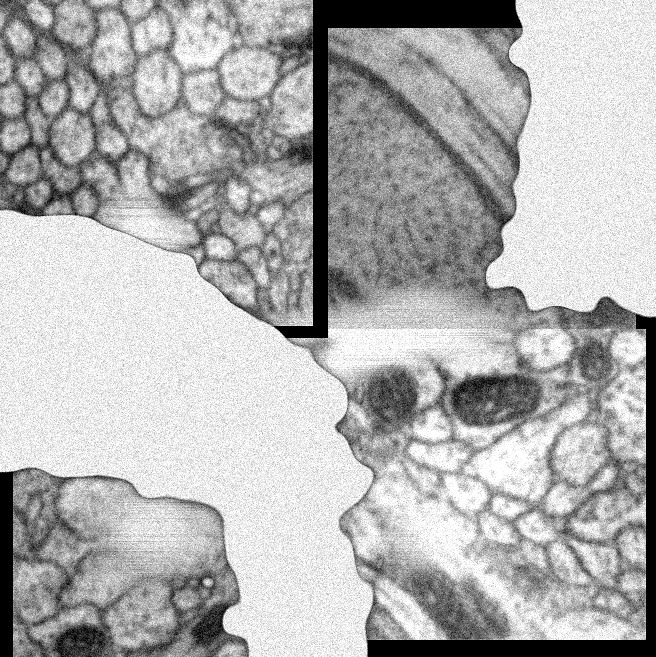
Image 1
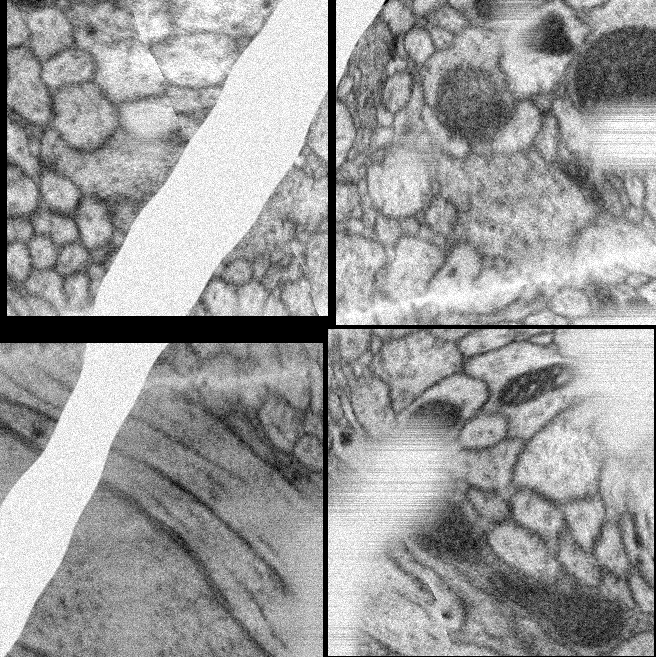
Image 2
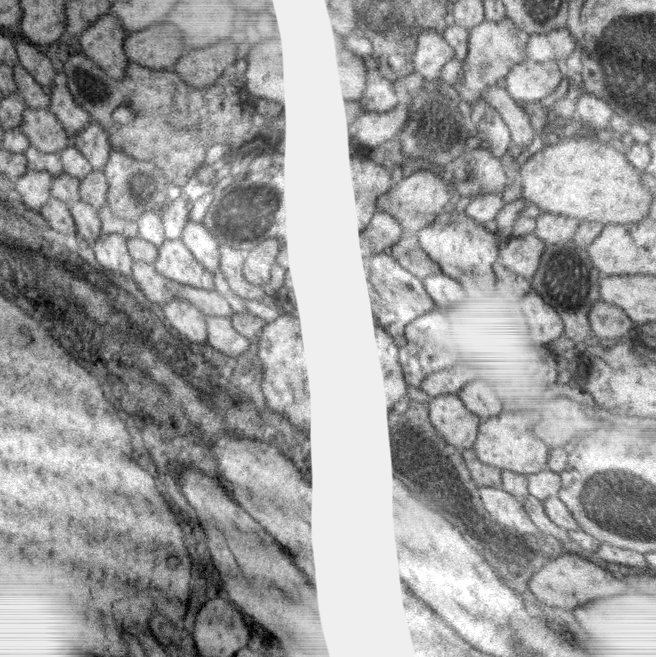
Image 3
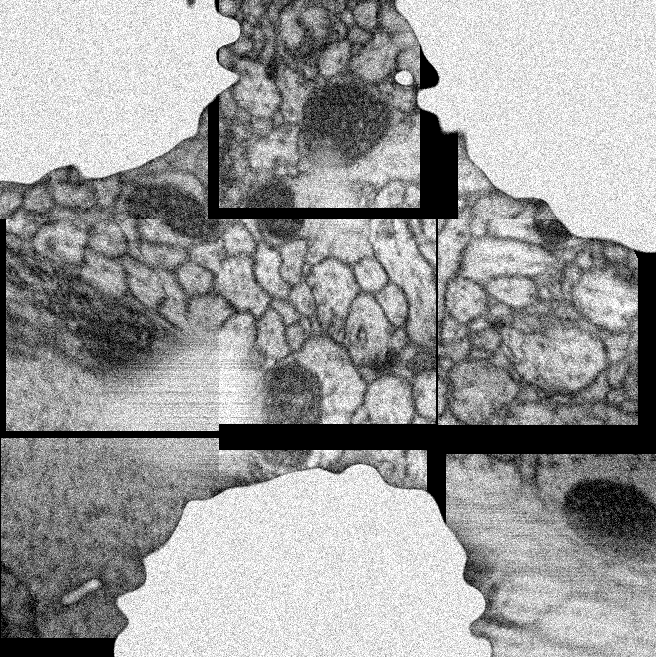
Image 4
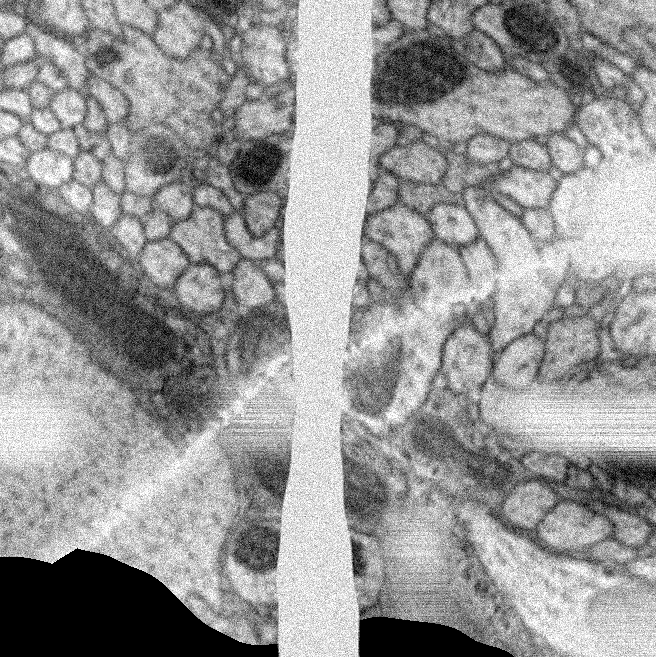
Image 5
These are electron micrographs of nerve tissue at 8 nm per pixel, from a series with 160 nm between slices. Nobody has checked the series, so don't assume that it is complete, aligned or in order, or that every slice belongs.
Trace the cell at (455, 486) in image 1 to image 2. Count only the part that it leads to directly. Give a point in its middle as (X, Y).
(536, 514)

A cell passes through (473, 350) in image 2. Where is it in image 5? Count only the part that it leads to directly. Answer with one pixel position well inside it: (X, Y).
(452, 223)

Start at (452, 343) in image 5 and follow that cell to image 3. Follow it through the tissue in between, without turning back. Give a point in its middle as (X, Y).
(450, 416)

